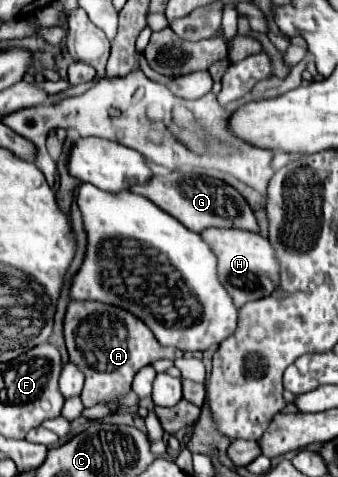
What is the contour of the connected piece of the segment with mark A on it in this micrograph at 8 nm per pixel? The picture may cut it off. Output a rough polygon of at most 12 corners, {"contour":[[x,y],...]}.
{"contour":[[67,306],[69,360],[85,374],[85,408],[129,392],[161,346],[129,310]]}

